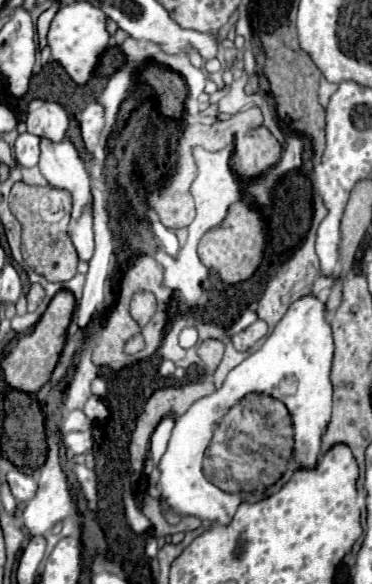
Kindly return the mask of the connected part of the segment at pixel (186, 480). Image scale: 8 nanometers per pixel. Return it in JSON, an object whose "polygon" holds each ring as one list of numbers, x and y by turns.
{"polygon":[[307,295,293,303,287,315,279,321,273,333,265,339,263,347,249,353,241,365,237,365,221,389,215,389,211,395,195,401,179,419,163,453,157,469,161,491,161,501,181,517,199,517,201,521,211,521,219,525,229,525,237,507,247,501,247,495,223,493,203,475,203,455,213,437,217,421,247,393,263,393,279,399,289,409,295,423,295,451,293,451,293,469,305,467,313,469,319,459,321,439,331,417,331,359,333,359,333,337,331,327,325,319,325,303,313,295]]}

